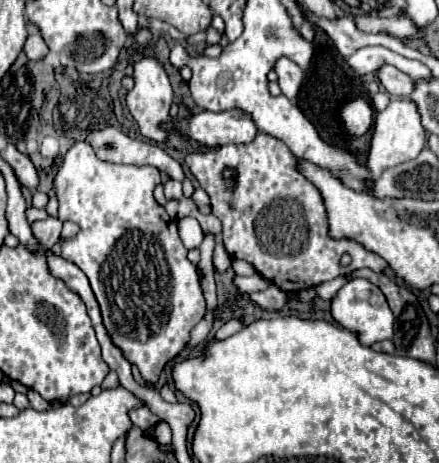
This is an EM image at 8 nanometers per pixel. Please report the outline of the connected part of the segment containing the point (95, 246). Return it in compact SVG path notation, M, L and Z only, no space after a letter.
M75 142L69 148L53 182L59 200L59 218L63 222L71 220L81 228L75 238L61 240L61 256L75 262L87 274L101 306L103 324L115 346L119 346L123 354L127 354L127 360L141 370L141 376L153 384L165 364L185 348L189 332L205 316L199 270L187 260L187 248L177 234L177 224L153 198L153 190L159 182L159 170L153 166L117 166L101 162L87 142Z

